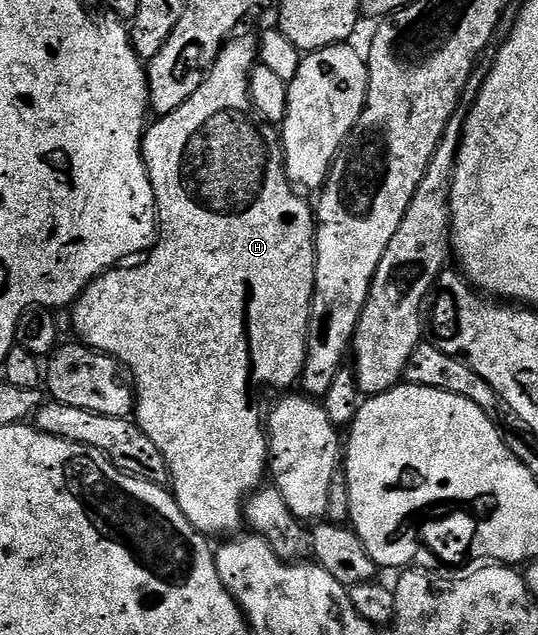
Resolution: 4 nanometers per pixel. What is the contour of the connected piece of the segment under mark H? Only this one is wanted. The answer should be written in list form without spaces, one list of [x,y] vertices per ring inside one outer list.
[[[236,35],[231,38],[221,49],[216,57],[216,61],[204,77],[204,82],[198,87],[198,91],[194,91],[194,95],[190,95],[190,99],[186,99],[186,103],[182,103],[182,107],[178,107],[172,113],[163,114],[156,122],[147,126],[142,148],[144,150],[144,166],[148,168],[148,178],[154,187],[154,195],[156,196],[156,219],[158,222],[158,240],[152,246],[150,252],[143,258],[141,265],[129,264],[127,267],[117,267],[109,269],[107,273],[101,273],[95,281],[91,281],[84,292],[76,298],[74,308],[71,310],[72,329],[77,333],[79,340],[87,345],[89,349],[95,349],[98,353],[105,353],[107,357],[114,357],[120,362],[121,366],[126,370],[127,376],[130,378],[130,384],[134,390],[134,420],[145,435],[150,439],[150,443],[154,443],[154,447],[158,447],[158,451],[162,451],[162,459],[168,468],[170,478],[170,492],[175,497],[178,507],[182,511],[182,515],[186,515],[186,519],[202,534],[213,535],[212,533],[228,533],[224,535],[236,535],[241,532],[244,520],[244,506],[249,497],[261,488],[263,479],[266,477],[268,469],[268,435],[266,432],[265,422],[262,420],[262,409],[256,406],[256,396],[259,395],[260,389],[284,389],[280,391],[288,391],[291,385],[295,386],[300,379],[300,372],[304,370],[304,360],[306,359],[306,347],[308,346],[308,320],[312,314],[312,292],[314,291],[314,275],[316,274],[316,222],[314,220],[314,209],[310,204],[307,205],[301,194],[297,192],[291,181],[288,179],[288,173],[284,170],[284,151],[280,144],[280,134],[273,126],[267,123],[261,123],[254,116],[254,110],[251,101],[248,100],[248,76],[252,74],[253,65],[258,61],[258,41],[253,37],[240,37]]]

